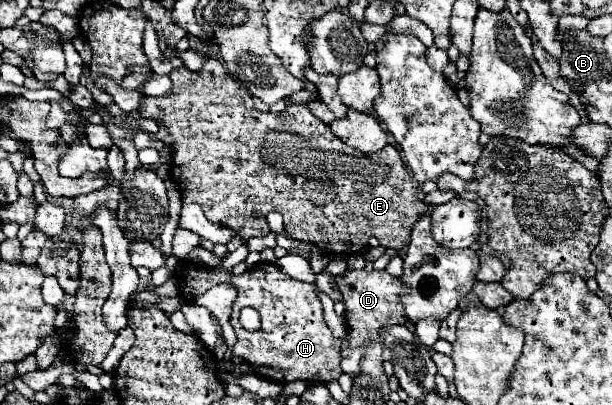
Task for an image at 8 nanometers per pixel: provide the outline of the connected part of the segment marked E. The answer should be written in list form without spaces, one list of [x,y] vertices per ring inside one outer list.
[[[207,57],[205,59],[205,65],[201,71],[193,73],[189,71],[187,67],[179,67],[179,69],[173,69],[169,73],[171,81],[173,81],[173,87],[171,91],[165,95],[165,97],[141,97],[141,103],[139,103],[139,113],[143,119],[153,119],[157,121],[157,125],[163,125],[167,127],[169,135],[173,137],[173,143],[171,143],[171,149],[173,149],[173,165],[171,165],[171,175],[177,183],[177,189],[181,193],[181,201],[183,203],[199,203],[205,211],[205,217],[211,221],[211,223],[219,223],[219,225],[225,225],[229,229],[233,229],[237,235],[241,235],[245,241],[251,239],[251,237],[263,237],[269,233],[269,227],[267,227],[267,221],[265,221],[265,215],[269,211],[279,211],[283,215],[283,223],[285,223],[285,233],[293,239],[301,239],[301,241],[307,241],[307,243],[315,243],[321,251],[325,253],[335,253],[335,255],[355,255],[355,253],[361,253],[369,239],[371,237],[377,237],[379,245],[381,247],[391,247],[391,249],[405,249],[407,243],[409,243],[409,235],[411,235],[411,229],[415,225],[415,221],[419,219],[419,213],[425,213],[427,211],[427,203],[423,203],[417,195],[417,187],[399,155],[399,151],[395,147],[385,147],[381,149],[379,153],[375,155],[363,155],[359,153],[359,149],[351,149],[347,147],[339,137],[333,135],[333,131],[329,129],[329,125],[321,123],[317,117],[313,117],[313,113],[307,109],[307,105],[289,105],[283,113],[261,113],[255,109],[253,105],[253,97],[249,95],[249,91],[245,91],[245,87],[241,87],[223,67],[221,61],[217,59],[211,59]]]

